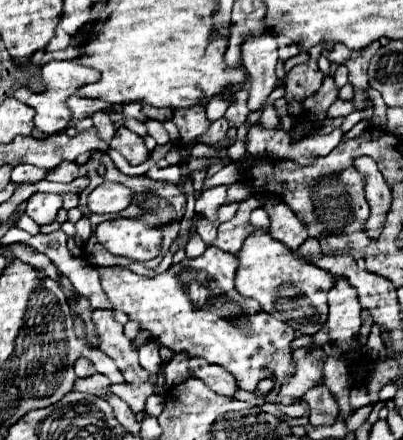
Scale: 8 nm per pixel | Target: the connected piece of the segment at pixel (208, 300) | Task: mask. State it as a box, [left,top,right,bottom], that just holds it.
[98,247,294,391]

